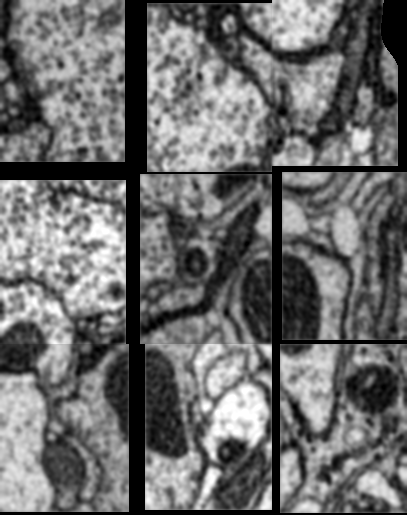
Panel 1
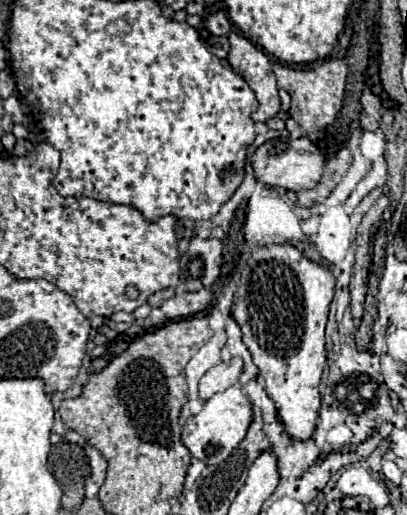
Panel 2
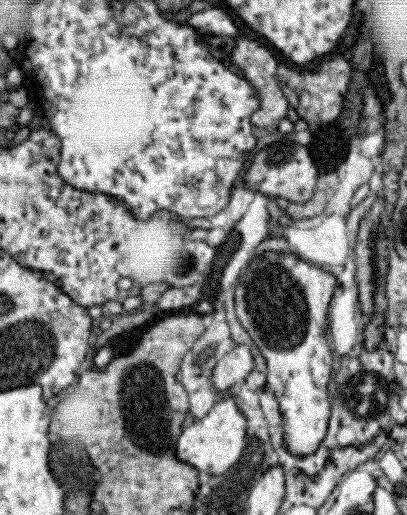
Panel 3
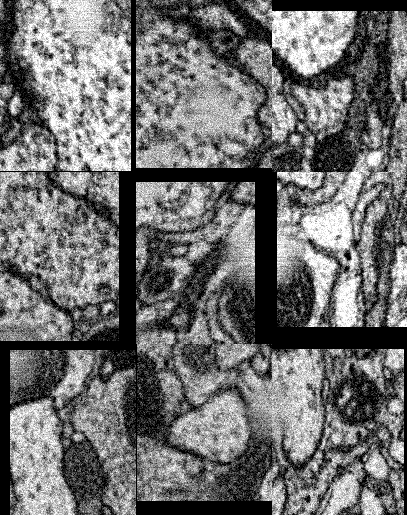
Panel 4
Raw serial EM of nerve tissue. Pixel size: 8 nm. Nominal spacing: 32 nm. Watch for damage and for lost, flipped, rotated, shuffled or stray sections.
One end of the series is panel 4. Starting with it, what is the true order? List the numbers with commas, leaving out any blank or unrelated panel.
4, 3, 2, 1

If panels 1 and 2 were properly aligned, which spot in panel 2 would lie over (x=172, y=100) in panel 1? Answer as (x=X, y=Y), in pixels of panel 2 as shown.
(x=164, y=100)

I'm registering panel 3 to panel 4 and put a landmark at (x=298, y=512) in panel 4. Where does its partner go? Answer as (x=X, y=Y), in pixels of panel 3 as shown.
(x=298, y=506)

